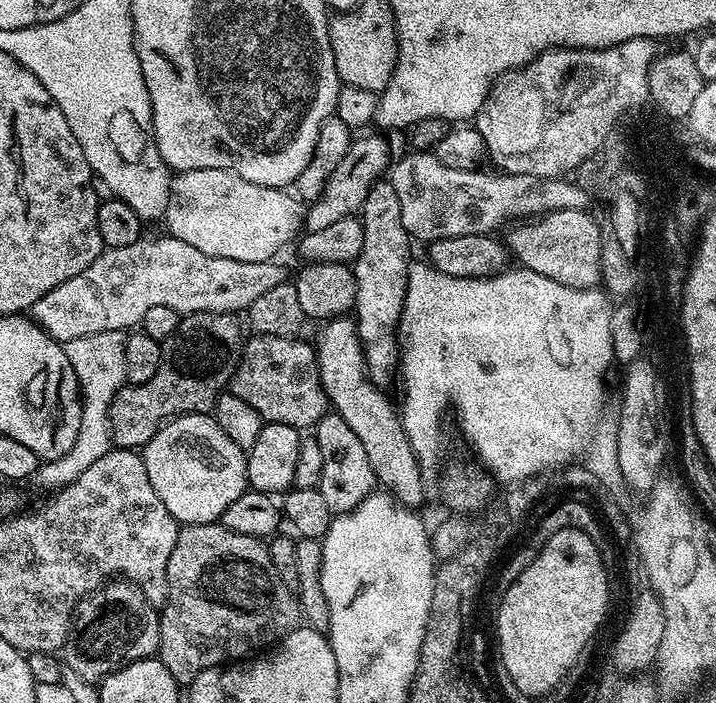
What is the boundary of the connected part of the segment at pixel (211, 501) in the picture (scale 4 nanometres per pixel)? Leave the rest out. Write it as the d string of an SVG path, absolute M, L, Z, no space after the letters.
M187 412L185 416L178 416L175 420L169 420L154 434L154 438L150 438L150 442L144 445L142 455L146 462L146 474L150 474L150 486L154 486L154 494L158 494L158 498L162 498L162 506L166 506L166 510L170 510L170 514L176 520L177 525L186 524L215 524L221 519L226 510L226 506L230 506L238 498L242 498L244 492L249 491L248 487L248 457L245 449L239 448L234 442L230 442L230 437L222 431L222 426L218 426L215 415L207 412Z

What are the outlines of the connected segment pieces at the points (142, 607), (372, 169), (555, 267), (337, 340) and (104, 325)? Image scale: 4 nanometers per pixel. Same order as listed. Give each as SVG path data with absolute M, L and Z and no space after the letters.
M112 578L95 588L88 596L82 597L76 604L72 611L72 621L68 623L68 640L62 649L62 660L82 679L99 682L122 670L127 664L155 657L159 646L160 612L157 605L148 601L137 584L123 578Z
M364 136L353 139L346 158L338 165L338 170L330 174L322 194L317 200L307 205L304 213L303 227L309 232L323 230L334 222L340 221L347 216L356 216L363 209L370 186L381 179L389 171L390 159L388 160L388 144L380 136Z
M558 210L531 222L516 222L507 229L506 247L521 268L528 268L542 278L562 282L576 290L595 288L601 283L600 259L602 258L601 221L591 216L591 211Z
M338 316L335 320L321 323L319 328L314 347L320 381L329 405L339 416L346 418L346 426L350 426L350 430L354 430L354 435L362 441L366 458L370 458L370 470L374 470L376 475L377 485L407 508L419 509L426 487L424 472L410 446L410 438L406 438L404 422L397 405L395 408L388 401L385 389L374 383L368 375L368 363L364 361L364 348L360 345L355 319Z
M169 236L152 240L142 238L133 245L104 249L81 274L74 275L43 295L30 309L30 316L48 336L64 343L90 334L129 331L137 327L143 321L145 312L155 306L168 306L182 316L190 313L240 314L267 291L289 283L291 274L291 270L289 272L278 260L240 262L238 259L214 258L195 250L194 246L181 239Z

